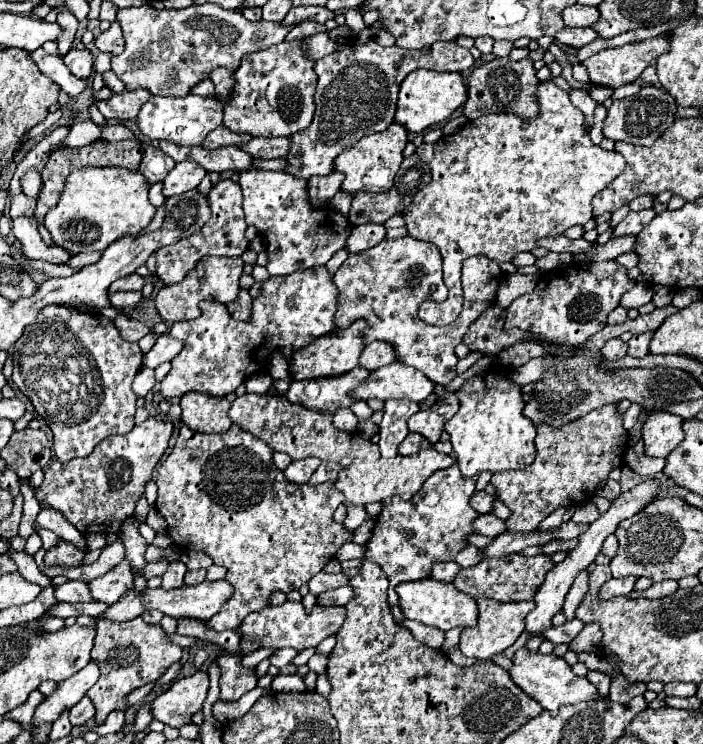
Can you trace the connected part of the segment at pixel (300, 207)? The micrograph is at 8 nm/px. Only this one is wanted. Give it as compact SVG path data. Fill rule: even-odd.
M251 170L241 172L239 186L243 190L243 210L247 224L255 226L265 238L269 250L267 270L271 276L291 274L325 264L341 250L351 234L351 224L341 212L315 208L307 196L307 180L299 180L287 172Z

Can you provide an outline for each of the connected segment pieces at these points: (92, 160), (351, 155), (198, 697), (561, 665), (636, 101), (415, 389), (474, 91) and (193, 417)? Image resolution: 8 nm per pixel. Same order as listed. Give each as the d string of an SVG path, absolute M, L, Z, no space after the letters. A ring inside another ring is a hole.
M99 140L99 142L93 142L93 144L85 146L85 148L61 148L61 150L55 150L51 154L45 170L43 170L43 188L39 192L37 208L35 208L35 218L37 218L37 226L39 226L39 234L41 234L43 242L47 246L57 246L57 244L51 244L51 234L47 232L47 226L43 224L43 216L45 216L45 212L49 212L59 202L59 196L63 194L63 182L67 180L67 176L73 170L77 170L77 168L93 168L93 166L121 166L121 168L127 168L127 170L137 170L141 158L143 158L141 144L131 140L113 144L106 140Z
M393 122L385 132L377 132L377 134L369 134L369 136L361 138L353 148L345 150L335 160L335 170L345 174L341 190L345 190L349 194L355 194L359 190L387 192L393 186L393 178L403 162L403 150L405 150L407 142L409 142L407 128L403 128L403 124L397 124L397 122Z
M197 670L191 676L179 678L171 688L153 700L153 718L179 728L191 722L191 716L201 710L209 690L209 674Z
M525 648L517 650L517 654L513 656L513 670L511 670L511 678L515 680L515 684L519 684L531 698L535 698L545 710L549 710L551 714L559 712L559 706L563 704L577 704L577 702L587 702L587 700L603 700L605 696L599 696L597 688L583 676L575 676L571 666L551 654L551 656L545 656L545 654L529 654Z
M643 86L639 94L629 96L625 100L615 100L607 110L603 134L611 140L623 140L639 146L651 146L673 122L675 122L677 104L671 94L655 86Z
M389 364L379 370L373 370L371 376L351 392L357 400L389 400L389 398L407 398L421 402L425 400L437 384L431 384L423 372L415 368L407 368L407 364Z
M495 58L479 68L475 68L467 80L467 94L469 100L463 106L463 116L467 116L467 120L477 120L479 116L485 116L489 112L499 114L499 112L507 112L519 118L529 118L533 120L535 116L539 116L541 108L539 108L539 100L535 96L539 80L537 80L537 70L533 68L533 62L529 58L523 58L519 62L513 62L509 58Z
M187 392L179 402L183 416L181 420L201 434L223 434L231 428L231 418L227 416L229 402L225 398L213 398L201 392Z

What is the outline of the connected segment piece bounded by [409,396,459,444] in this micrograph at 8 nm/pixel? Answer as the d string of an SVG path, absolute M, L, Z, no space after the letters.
M455 396L439 398L429 410L419 410L409 418L409 432L425 436L431 444L439 442L443 426L459 410L459 400Z

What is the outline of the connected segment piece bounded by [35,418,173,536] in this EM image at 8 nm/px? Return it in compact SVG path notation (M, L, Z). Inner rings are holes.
M149 418L143 424L137 424L129 434L105 438L83 460L75 458L67 464L53 460L53 464L45 468L45 480L35 498L39 504L53 506L63 512L67 520L85 536L91 532L117 534L123 520L133 516L135 502L143 494L155 464L165 454L171 432L171 422Z

